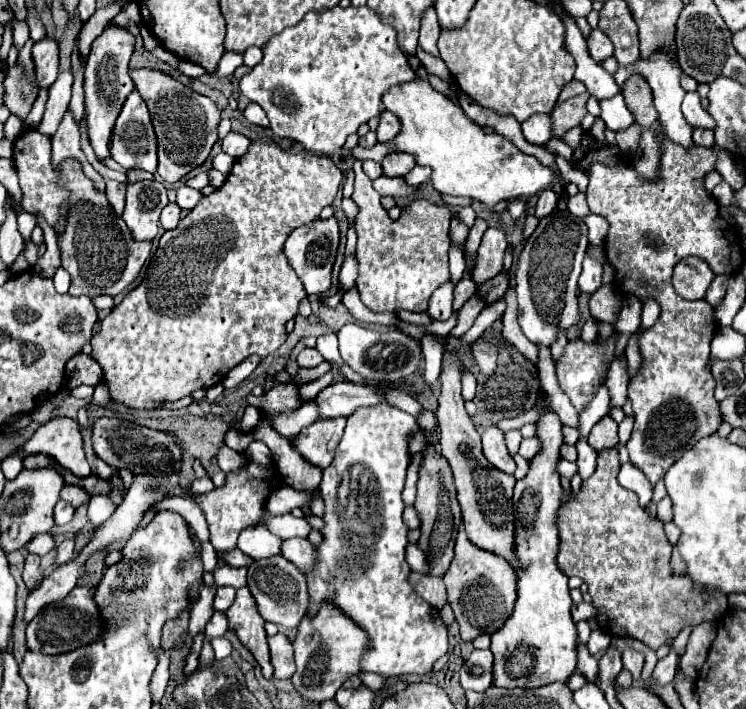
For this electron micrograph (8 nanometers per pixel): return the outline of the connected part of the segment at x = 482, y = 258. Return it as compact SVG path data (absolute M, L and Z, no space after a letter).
M489 227L481 239L477 249L477 265L475 265L475 283L481 285L487 279L493 279L503 269L503 253L507 247L507 239L503 229Z

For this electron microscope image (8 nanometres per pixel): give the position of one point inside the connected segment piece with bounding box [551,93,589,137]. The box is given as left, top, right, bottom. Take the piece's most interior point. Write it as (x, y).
(568, 114)

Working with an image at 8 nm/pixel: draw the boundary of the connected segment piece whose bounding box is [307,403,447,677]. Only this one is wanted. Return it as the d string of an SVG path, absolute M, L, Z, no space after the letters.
M387 403L375 407L359 407L355 415L347 417L347 427L343 439L337 447L333 463L323 471L321 497L325 501L325 527L323 545L319 547L319 563L311 575L307 575L309 585L309 613L315 613L323 599L333 599L337 607L359 623L371 637L371 651L361 659L361 671L379 673L383 677L403 675L403 673L429 673L437 659L447 653L447 631L433 625L431 607L427 601L415 595L413 587L407 583L407 573L411 571L405 561L407 545L407 525L401 519L403 513L403 483L405 471L409 467L409 443L421 431L415 417L399 411Z

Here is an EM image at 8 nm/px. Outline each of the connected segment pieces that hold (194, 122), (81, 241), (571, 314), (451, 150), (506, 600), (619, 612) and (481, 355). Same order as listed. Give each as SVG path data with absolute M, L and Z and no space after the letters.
M137 69L129 73L135 89L143 97L143 101L149 107L155 135L157 135L157 173L167 183L177 183L181 177L185 177L189 171L205 163L209 157L211 147L219 139L217 127L221 123L221 111L217 105L199 93L195 93L191 87L175 81L167 73L155 71L155 69Z
M27 129L17 137L13 145L13 163L21 185L21 207L23 211L41 217L51 227L61 221L61 207L67 205L63 215L65 229L57 233L61 251L61 267L71 275L71 295L117 295L135 281L145 259L149 257L151 243L137 243L131 239L131 229L123 217L117 217L113 207L107 203L105 191L93 187L91 179L83 175L83 167L75 159L67 159L57 169L51 167L51 137L39 135L39 131Z
M555 209L551 215L543 217L533 235L525 241L517 259L515 289L519 301L519 325L529 341L551 345L561 327L569 329L577 323L575 293L587 243L587 225L567 209Z
M413 79L409 83L395 85L383 95L387 111L395 113L401 121L401 133L391 143L381 143L371 149L355 147L355 159L381 161L387 153L413 153L417 165L429 165L433 169L433 187L443 195L471 197L489 207L499 199L511 199L517 195L537 195L549 189L555 179L555 171L543 165L537 157L523 153L509 139L499 133L483 133L483 129L469 121L463 109L449 101L443 93L435 91L429 81Z
M463 523L459 525L459 531L457 531L455 557L443 581L447 587L449 605L461 627L463 641L473 641L481 633L497 631L513 611L513 603L517 597L513 567L503 557L491 555L489 551L481 551L481 547L475 547L467 539Z
M609 449L609 451L601 451L599 457L597 457L597 469L595 473L583 481L581 485L581 491L579 495L573 499L573 501L567 501L561 511L559 511L559 535L561 535L561 547L559 547L559 567L563 569L565 575L575 575L575 577L581 577L587 587L589 587L589 595L593 597L593 605L597 607L597 621L599 621L599 629L609 633L611 637L635 637L639 641L643 641L647 647L651 649L659 649L661 645L671 645L673 639L685 629L685 627L695 627L695 625L701 625L703 621L717 621L725 611L727 611L727 597L725 593L721 591L711 591L709 595L707 593L699 593L695 589L691 589L691 581L685 577L685 575L673 575L671 567L669 567L669 557L671 557L671 551L673 551L673 545L667 541L665 537L665 531L663 531L663 523L659 519L651 519L645 509L639 507L637 503L637 495L629 489L623 489L619 483L617 483L617 473L619 473L619 457L617 457L617 449Z
M477 341L473 345L475 353L475 363L481 367L483 375L491 375L495 371L495 361L497 361L497 347L487 341Z

